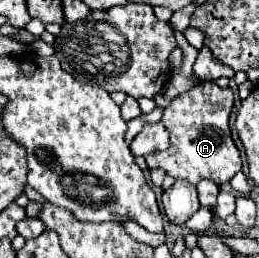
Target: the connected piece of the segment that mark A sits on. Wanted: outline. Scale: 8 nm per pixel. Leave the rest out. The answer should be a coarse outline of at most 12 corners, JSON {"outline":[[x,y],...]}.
{"outline":[[205,81],[163,115],[171,147],[149,169],[229,183],[241,155],[233,91]]}

